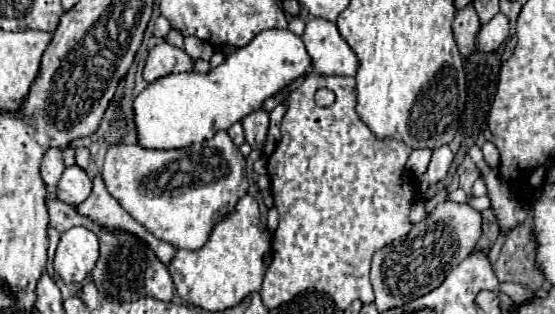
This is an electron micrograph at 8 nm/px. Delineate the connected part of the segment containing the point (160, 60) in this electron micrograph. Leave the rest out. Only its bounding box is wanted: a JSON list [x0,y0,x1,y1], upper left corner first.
[143,42,193,82]

